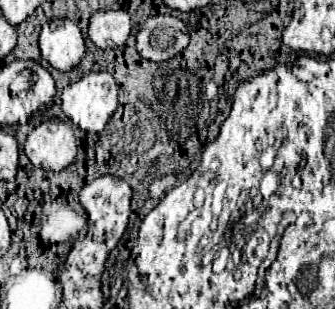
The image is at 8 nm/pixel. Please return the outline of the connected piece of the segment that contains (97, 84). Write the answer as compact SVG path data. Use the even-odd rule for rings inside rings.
M90 72L62 92L62 110L84 132L102 132L118 108L118 86L108 72Z

